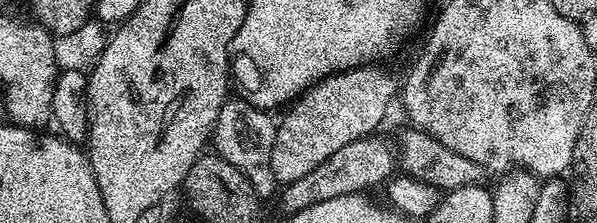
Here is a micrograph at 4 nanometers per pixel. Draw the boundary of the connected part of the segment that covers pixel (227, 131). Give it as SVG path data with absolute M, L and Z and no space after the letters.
M239 95L229 96L218 119L214 130L215 152L226 162L230 163L250 183L250 187L257 191L277 188L278 182L272 170L272 156L274 155L274 139L276 138L277 122L272 121L271 112L254 107L249 101Z

